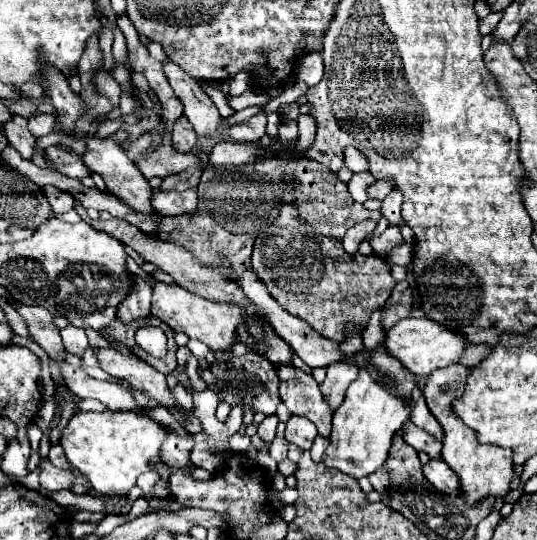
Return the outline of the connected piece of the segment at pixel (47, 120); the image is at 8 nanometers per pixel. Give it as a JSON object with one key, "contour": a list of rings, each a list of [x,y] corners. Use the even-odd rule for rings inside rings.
{"contour":[[[41,114],[41,116],[31,116],[29,118],[29,130],[37,138],[49,134],[53,130],[53,124],[55,124],[55,116],[53,114]]]}

